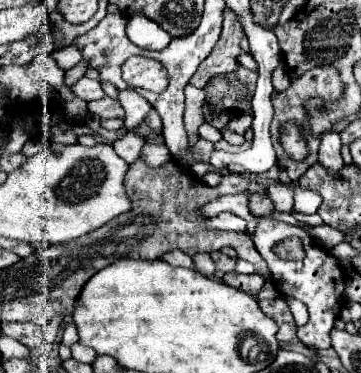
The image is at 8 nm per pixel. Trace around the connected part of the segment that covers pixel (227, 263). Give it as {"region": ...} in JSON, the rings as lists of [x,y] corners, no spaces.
{"region":[[[214,251],[214,253],[210,253],[210,257],[214,259],[214,263],[216,263],[216,269],[218,269],[218,271],[222,271],[222,273],[228,273],[228,271],[234,271],[234,265],[236,265],[236,259],[232,259],[232,257],[224,255],[222,251]]]}

